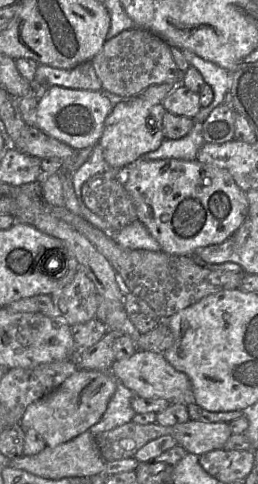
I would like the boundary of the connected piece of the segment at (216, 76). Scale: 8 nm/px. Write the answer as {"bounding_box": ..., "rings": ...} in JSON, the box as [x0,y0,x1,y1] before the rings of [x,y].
{"bounding_box":[181,49,231,122],"rings":[[[181,49],[182,54],[190,64],[202,75],[206,84],[210,85],[214,92],[212,102],[207,107],[201,107],[193,119],[194,122],[204,122],[211,111],[220,105],[231,85],[231,73],[215,63],[206,61],[186,49]]]}

